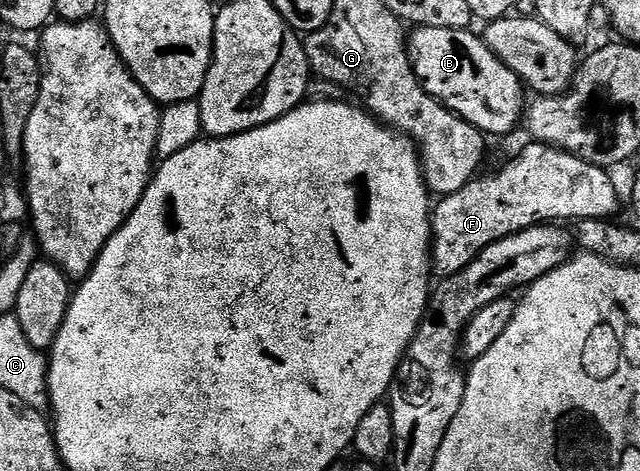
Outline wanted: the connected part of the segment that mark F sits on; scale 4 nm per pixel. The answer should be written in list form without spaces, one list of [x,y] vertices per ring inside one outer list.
[[[531,141],[507,166],[499,168],[495,174],[483,173],[475,177],[460,192],[452,192],[441,199],[442,202],[433,207],[431,215],[431,259],[435,275],[447,278],[472,264],[484,248],[496,244],[496,240],[504,240],[521,230],[533,226],[554,224],[558,218],[600,218],[610,220],[618,210],[618,190],[610,179],[609,169],[592,164],[581,158],[579,154],[569,154],[555,146],[547,146],[545,142]]]

